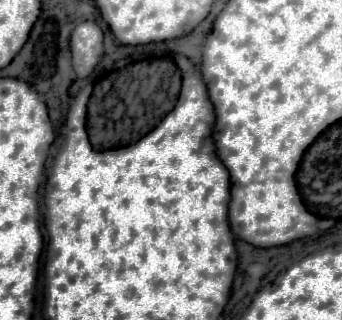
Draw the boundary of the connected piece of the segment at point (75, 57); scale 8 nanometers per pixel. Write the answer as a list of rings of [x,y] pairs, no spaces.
[[[86,21],[86,23],[80,23],[72,37],[70,37],[70,51],[72,51],[72,67],[74,67],[74,73],[84,79],[88,77],[94,67],[98,65],[102,53],[104,53],[104,47],[102,47],[102,29],[94,23],[94,21]]]

